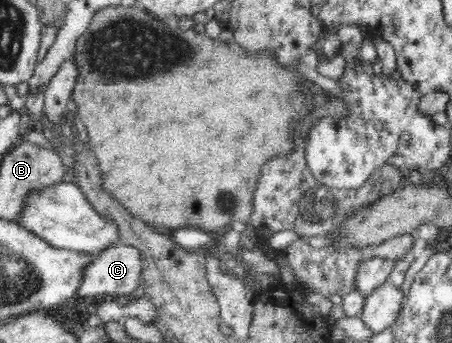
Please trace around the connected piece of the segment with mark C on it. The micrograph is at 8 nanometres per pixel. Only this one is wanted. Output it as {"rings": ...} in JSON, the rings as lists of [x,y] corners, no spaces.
{"rings":[[[128,244],[112,246],[101,253],[95,253],[96,258],[85,269],[85,279],[79,291],[78,296],[99,298],[106,295],[131,295],[137,287],[142,287],[143,275],[145,269],[144,253],[140,248],[132,247]]]}

